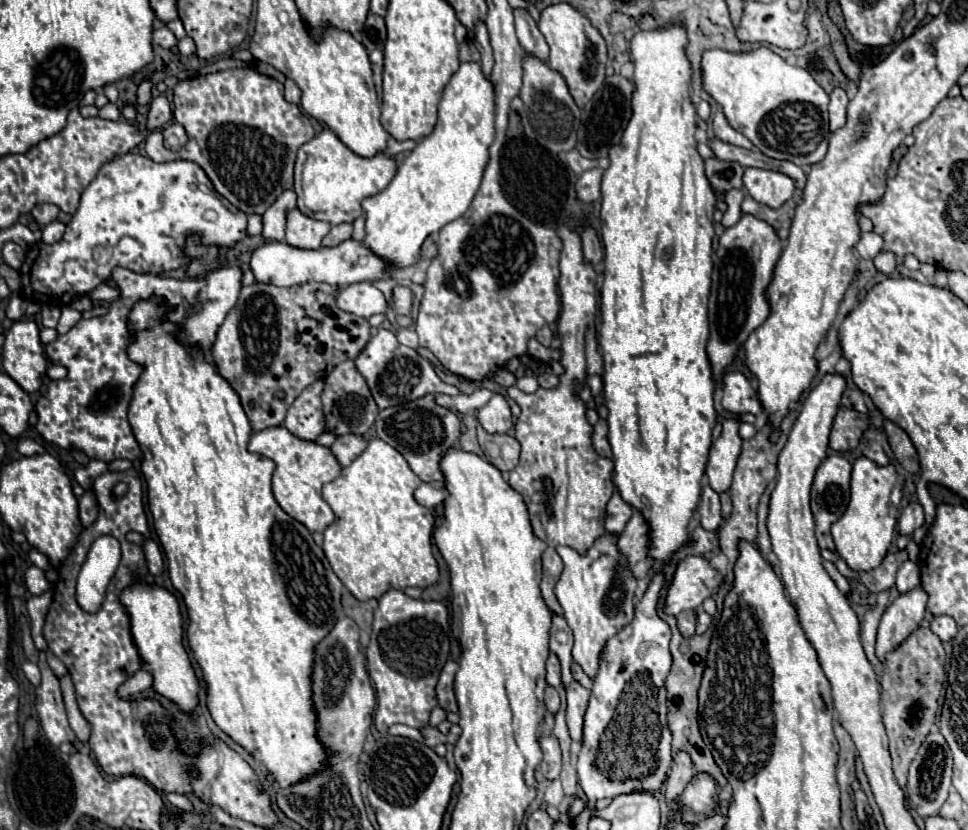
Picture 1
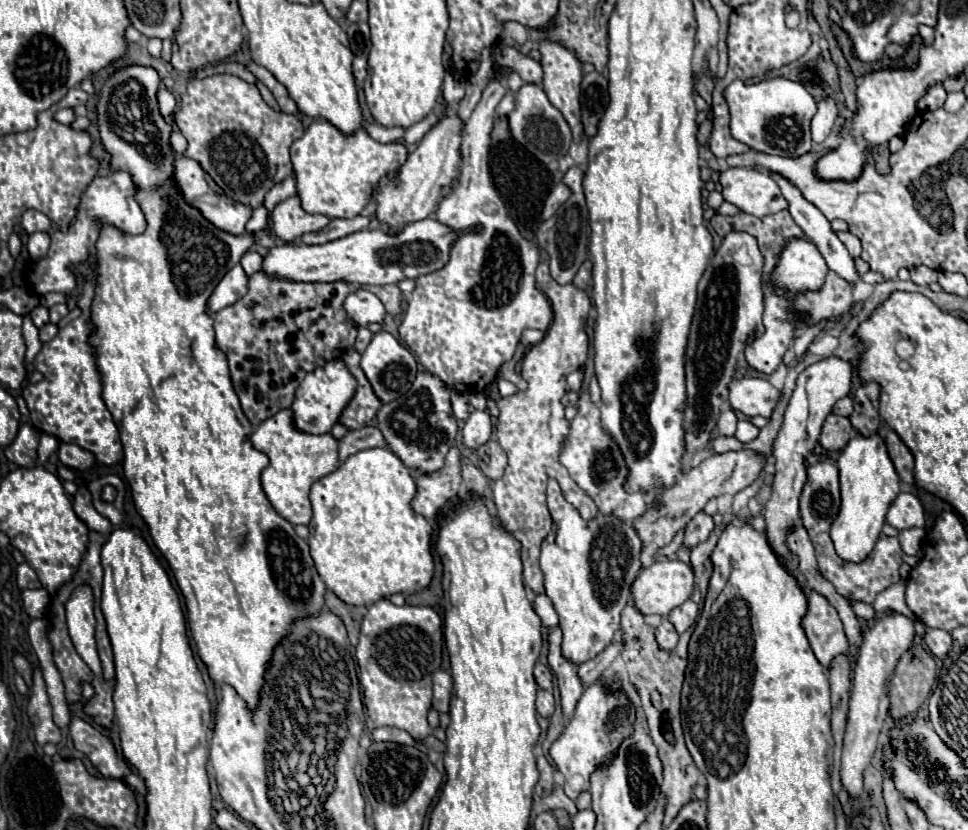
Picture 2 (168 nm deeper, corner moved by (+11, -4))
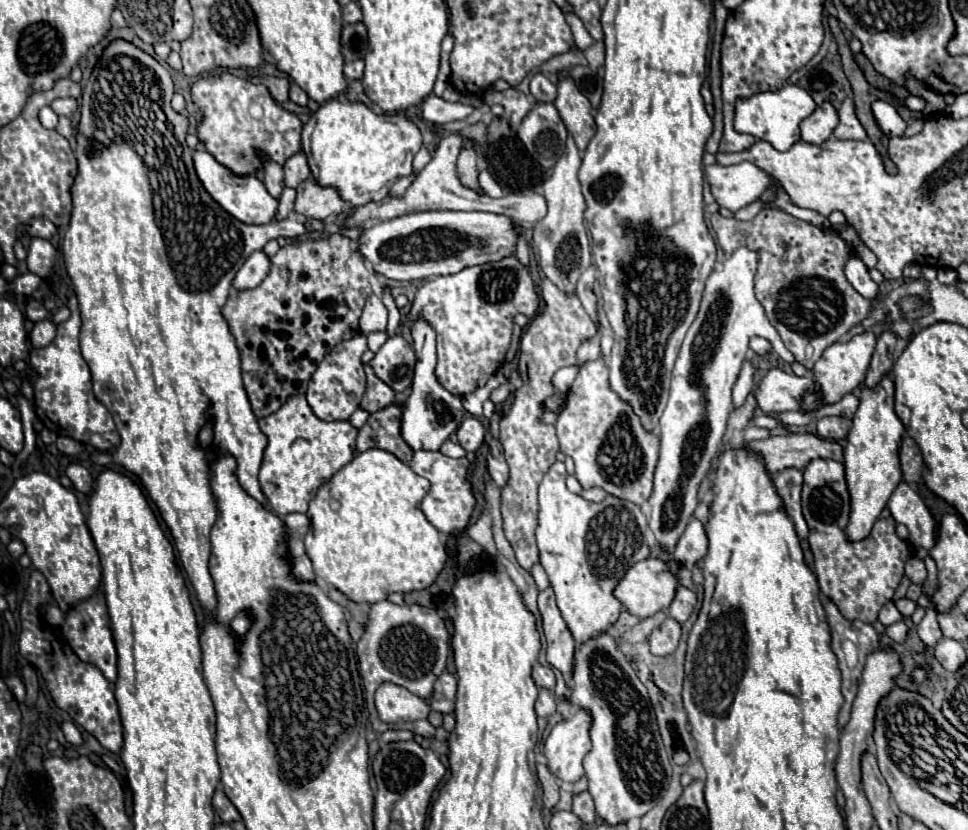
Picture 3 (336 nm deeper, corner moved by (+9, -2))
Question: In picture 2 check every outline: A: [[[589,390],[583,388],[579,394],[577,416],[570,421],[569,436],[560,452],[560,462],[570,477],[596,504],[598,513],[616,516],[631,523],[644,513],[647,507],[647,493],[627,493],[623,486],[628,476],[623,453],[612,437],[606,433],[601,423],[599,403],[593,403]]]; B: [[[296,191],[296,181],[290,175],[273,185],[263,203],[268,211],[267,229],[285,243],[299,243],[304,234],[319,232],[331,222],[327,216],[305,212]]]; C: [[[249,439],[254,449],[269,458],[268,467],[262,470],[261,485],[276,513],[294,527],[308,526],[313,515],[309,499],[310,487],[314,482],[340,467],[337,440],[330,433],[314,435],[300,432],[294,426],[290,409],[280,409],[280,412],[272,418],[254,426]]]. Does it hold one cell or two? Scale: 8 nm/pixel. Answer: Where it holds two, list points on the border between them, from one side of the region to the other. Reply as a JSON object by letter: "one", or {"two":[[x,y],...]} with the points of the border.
{"A":"one","B":{"two":[[295,195],[280,201],[273,208],[270,213],[273,230]]},"C":"one"}

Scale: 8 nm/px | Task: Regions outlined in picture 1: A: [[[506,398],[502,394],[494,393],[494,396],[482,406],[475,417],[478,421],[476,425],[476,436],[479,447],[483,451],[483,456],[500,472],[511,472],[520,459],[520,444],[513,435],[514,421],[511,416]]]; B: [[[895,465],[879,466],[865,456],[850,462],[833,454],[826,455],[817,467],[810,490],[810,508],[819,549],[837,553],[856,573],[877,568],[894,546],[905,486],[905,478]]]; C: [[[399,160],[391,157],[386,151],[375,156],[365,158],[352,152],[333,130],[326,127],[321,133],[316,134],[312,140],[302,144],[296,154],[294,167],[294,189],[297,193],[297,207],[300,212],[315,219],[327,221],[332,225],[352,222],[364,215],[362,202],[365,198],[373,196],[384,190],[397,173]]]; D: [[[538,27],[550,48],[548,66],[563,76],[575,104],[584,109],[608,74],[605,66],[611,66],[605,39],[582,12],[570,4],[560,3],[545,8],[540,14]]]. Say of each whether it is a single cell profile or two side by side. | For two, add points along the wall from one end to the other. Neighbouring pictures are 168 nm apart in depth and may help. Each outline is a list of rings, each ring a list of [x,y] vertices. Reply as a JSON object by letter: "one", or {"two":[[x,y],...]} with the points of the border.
{"A":{"two":[[478,425],[488,433],[512,432]]},"B":{"two":[[851,462],[848,504],[844,512],[829,528],[836,552]]},"C":"one","D":"one"}

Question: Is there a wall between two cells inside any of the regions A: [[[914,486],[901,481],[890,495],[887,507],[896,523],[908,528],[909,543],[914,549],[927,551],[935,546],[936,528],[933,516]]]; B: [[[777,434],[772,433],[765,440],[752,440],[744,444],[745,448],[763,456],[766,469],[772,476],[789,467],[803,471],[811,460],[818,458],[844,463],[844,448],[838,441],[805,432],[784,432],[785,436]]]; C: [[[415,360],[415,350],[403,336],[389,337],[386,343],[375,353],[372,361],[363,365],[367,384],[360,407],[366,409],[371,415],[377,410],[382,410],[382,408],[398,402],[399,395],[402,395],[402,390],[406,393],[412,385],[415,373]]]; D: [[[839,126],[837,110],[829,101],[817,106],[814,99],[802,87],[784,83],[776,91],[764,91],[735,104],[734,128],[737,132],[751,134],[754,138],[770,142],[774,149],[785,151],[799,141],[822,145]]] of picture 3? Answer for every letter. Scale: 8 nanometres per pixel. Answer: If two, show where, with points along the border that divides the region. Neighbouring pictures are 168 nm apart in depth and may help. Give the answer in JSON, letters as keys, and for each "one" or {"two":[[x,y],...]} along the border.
{"A":"one","B":"one","C":{"two":[[369,364],[373,372],[399,394]]},"D":{"two":[[817,107],[799,125],[799,137],[801,140]]}}

